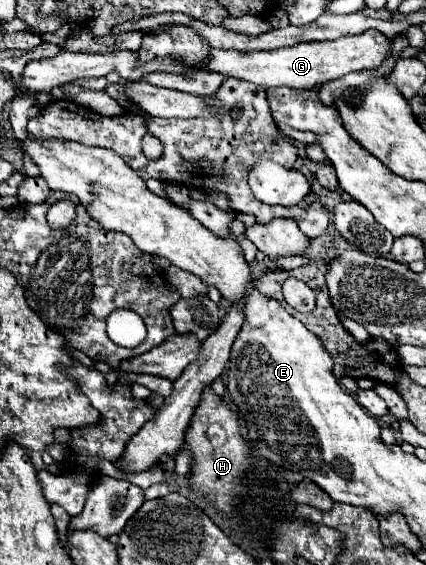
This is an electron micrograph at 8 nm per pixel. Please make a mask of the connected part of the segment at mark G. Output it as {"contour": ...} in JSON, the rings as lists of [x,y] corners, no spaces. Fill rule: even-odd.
{"contour":[[[367,30],[362,34],[338,38],[338,40],[313,41],[308,44],[296,44],[290,48],[268,50],[268,52],[212,50],[212,58],[206,64],[206,70],[222,72],[232,78],[246,80],[264,88],[290,86],[298,90],[308,90],[314,88],[316,84],[342,78],[348,72],[378,68],[384,62],[386,50],[388,50],[388,38],[378,30]]]}

